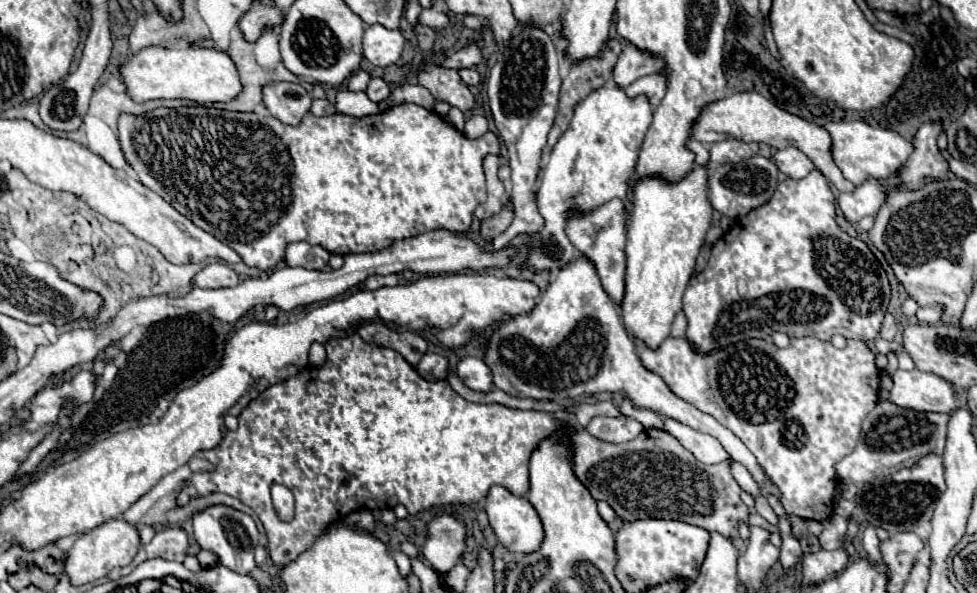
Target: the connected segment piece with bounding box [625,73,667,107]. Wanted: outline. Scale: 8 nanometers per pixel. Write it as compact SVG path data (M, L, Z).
M653 73L653 75L637 79L633 85L629 85L625 89L625 93L627 93L627 97L645 95L649 99L651 107L657 107L665 95L665 87L667 87L667 81L665 81L663 73Z

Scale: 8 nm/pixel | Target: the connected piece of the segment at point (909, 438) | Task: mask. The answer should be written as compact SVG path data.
M879 401L877 407L865 417L861 441L857 443L855 451L835 465L837 475L845 483L865 485L867 481L875 481L879 473L891 473L901 467L911 467L919 457L925 457L927 453L943 453L945 433L947 415L943 413L917 413L901 409L891 401Z

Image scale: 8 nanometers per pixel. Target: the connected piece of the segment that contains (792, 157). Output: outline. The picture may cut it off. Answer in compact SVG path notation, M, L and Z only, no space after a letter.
M787 147L775 153L775 165L781 173L785 173L789 179L803 179L807 173L811 173L813 163L795 147Z

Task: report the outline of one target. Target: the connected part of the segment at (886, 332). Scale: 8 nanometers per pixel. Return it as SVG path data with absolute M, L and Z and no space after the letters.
M885 315L885 321L883 321L883 327L881 327L881 333L879 337L887 339L887 341L893 341L897 335L897 325L895 325L895 317L893 315Z

